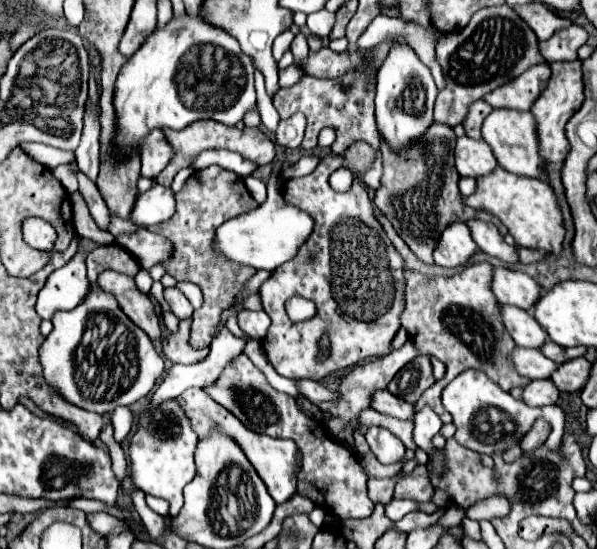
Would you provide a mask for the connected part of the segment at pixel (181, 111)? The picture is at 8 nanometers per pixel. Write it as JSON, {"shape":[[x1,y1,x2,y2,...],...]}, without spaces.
{"shape":[[180,16,168,22,164,28,154,30,142,48,122,66,116,86,114,86,114,110,116,110,116,130,114,130,114,160,122,162,140,154,142,140,156,128,182,130,196,120,216,120,226,126,236,126,246,112,256,108,254,90,254,64,250,56,244,56,238,42,224,30,210,26,200,16]]}

